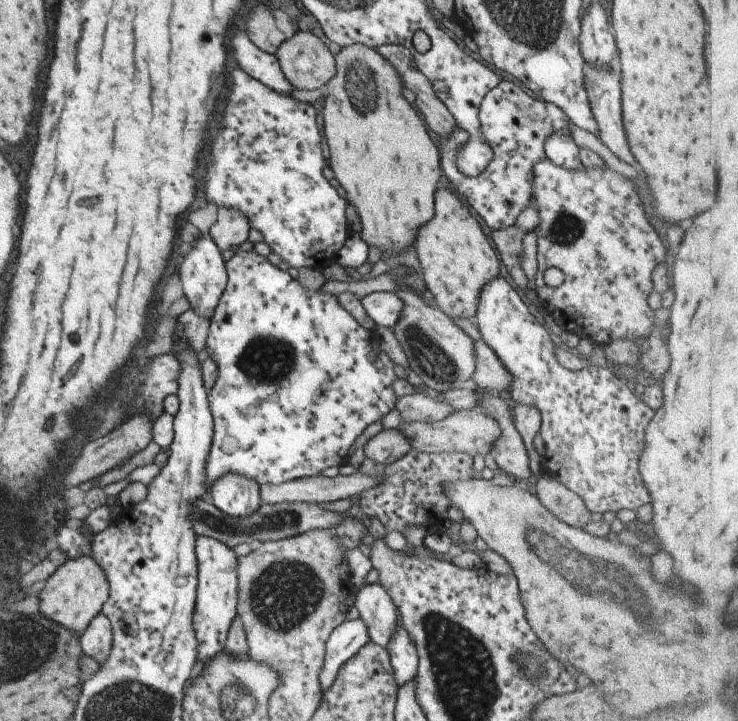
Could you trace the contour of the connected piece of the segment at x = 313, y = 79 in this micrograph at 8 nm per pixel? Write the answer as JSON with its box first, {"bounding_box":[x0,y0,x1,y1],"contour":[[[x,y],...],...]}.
{"bounding_box":[276,30,337,90],"contour":[[[297,30],[292,38],[284,40],[276,51],[283,75],[294,87],[302,90],[324,89],[325,84],[336,76],[337,68],[335,56],[330,52],[329,46],[312,32]]]}

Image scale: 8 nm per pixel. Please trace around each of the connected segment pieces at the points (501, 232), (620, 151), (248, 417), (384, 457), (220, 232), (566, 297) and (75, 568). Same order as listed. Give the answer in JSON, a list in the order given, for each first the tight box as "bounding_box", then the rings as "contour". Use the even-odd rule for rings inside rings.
[{"bounding_box":[492,225,527,288],"contour":[[[516,225],[508,228],[499,228],[492,231],[492,242],[502,258],[502,264],[506,266],[508,274],[512,276],[512,280],[518,284],[518,288],[526,288],[527,278],[522,271],[522,256],[524,256],[524,232],[516,227]]]},{"bounding_box":[584,62,634,164],"contour":[[[585,62],[585,80],[584,84],[588,93],[589,105],[599,128],[599,138],[601,142],[616,156],[626,162],[634,164],[634,156],[628,148],[624,126],[622,126],[622,104],[620,104],[620,80],[614,74],[612,69],[601,69],[595,65]]]},{"bounding_box":[205,251,398,496],"contour":[[[255,251],[237,252],[225,262],[227,285],[220,297],[218,306],[206,339],[207,352],[218,366],[218,375],[214,387],[208,392],[209,408],[214,418],[215,434],[211,450],[205,465],[207,478],[207,494],[210,496],[211,486],[217,479],[228,473],[236,473],[245,478],[264,484],[280,485],[300,479],[328,473],[331,468],[349,463],[349,455],[356,440],[373,423],[379,422],[395,408],[398,398],[393,385],[398,376],[395,364],[388,354],[380,349],[380,337],[373,331],[366,330],[339,302],[336,295],[326,293],[322,289],[306,289],[292,271],[284,271],[271,264],[266,257]]]},{"bounding_box":[363,429,411,464],"contour":[[[383,429],[364,446],[363,450],[365,456],[373,462],[393,464],[406,456],[411,449],[411,443],[400,429]]]},{"bounding_box":[209,207,250,251],"contour":[[[219,207],[216,223],[211,226],[209,234],[221,251],[238,249],[248,240],[250,228],[249,218],[242,211]]]},{"bounding_box":[532,160,667,346],"contour":[[[550,160],[536,163],[533,168],[533,176],[532,205],[540,213],[541,218],[539,225],[535,228],[535,231],[538,233],[538,272],[536,275],[536,292],[547,313],[553,316],[554,320],[563,330],[573,332],[580,338],[589,338],[596,345],[605,346],[606,344],[610,344],[610,342],[614,342],[614,340],[622,339],[633,340],[639,344],[640,341],[647,338],[650,332],[652,332],[652,326],[654,326],[654,309],[648,305],[648,295],[653,291],[653,280],[651,279],[651,274],[658,264],[665,262],[667,251],[664,242],[662,242],[662,238],[660,238],[660,234],[658,234],[654,229],[654,226],[650,223],[650,220],[646,217],[646,210],[644,209],[644,204],[636,191],[634,181],[627,180],[618,175],[612,169],[608,168],[608,166],[605,166],[602,170],[598,167],[595,169],[586,169],[584,167],[572,171],[567,168],[560,168]],[[550,266],[559,268],[564,272],[565,280],[560,287],[552,288],[544,283],[544,271],[547,268],[550,268]]]},{"bounding_box":[39,555,109,634],"contour":[[[92,555],[68,559],[47,578],[46,586],[39,595],[40,613],[51,621],[82,634],[90,621],[103,612],[109,592],[109,582],[104,569]]]}]

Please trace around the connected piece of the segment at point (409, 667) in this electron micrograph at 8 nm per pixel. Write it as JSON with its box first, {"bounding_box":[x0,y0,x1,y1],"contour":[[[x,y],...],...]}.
{"bounding_box":[386,616,419,689],"contour":[[[397,616],[397,626],[391,635],[386,649],[394,670],[394,680],[398,689],[406,682],[414,681],[419,664],[419,656],[416,646],[413,644],[409,633],[401,622],[401,616]]]}

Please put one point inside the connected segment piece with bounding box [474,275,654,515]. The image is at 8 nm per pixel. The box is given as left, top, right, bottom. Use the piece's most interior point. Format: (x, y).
(593, 423)

